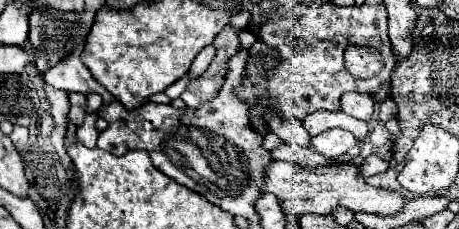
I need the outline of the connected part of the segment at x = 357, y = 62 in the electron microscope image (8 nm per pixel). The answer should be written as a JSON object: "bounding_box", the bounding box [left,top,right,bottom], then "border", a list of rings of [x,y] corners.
{"bounding_box":[344,46,382,78],"border":[[[350,46],[344,52],[346,70],[354,78],[372,78],[382,70],[382,54],[372,46]]]}

